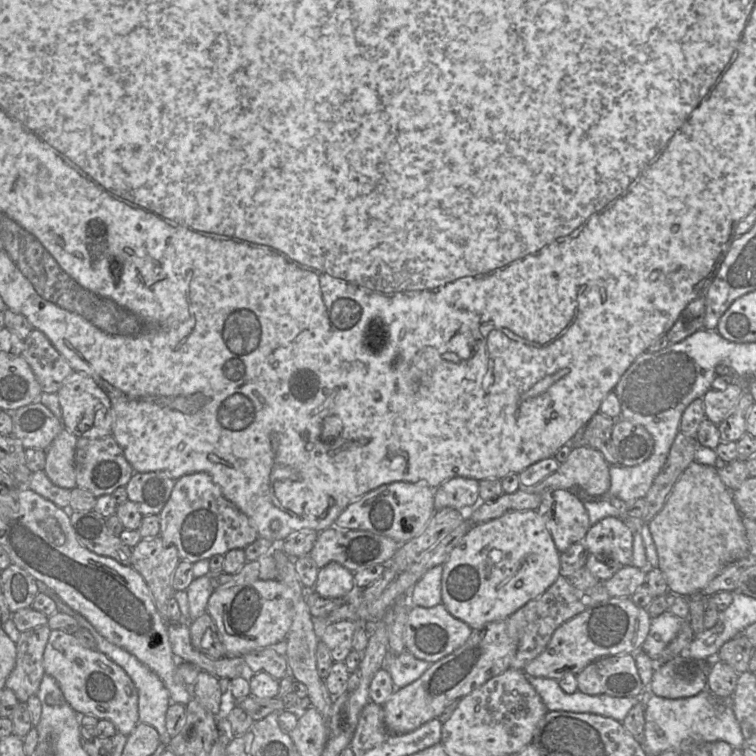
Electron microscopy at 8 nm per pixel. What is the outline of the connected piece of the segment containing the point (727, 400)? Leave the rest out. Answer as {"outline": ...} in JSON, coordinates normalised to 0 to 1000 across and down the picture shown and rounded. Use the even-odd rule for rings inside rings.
{"outline":[[[974,507],[964,508],[958,516],[937,516],[929,526],[934,553],[948,563],[966,548],[981,519],[983,513]]]}

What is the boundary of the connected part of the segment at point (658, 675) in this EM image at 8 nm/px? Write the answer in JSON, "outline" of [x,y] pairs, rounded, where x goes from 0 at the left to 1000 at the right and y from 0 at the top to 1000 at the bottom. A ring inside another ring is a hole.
{"outline":[[[899,868],[880,877],[868,877],[857,914],[882,925],[919,921],[935,911],[937,884],[934,874]]]}

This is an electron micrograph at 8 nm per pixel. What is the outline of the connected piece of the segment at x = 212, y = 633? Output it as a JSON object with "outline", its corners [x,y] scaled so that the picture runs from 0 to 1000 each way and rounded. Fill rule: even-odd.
{"outline":[[[275,810],[250,821],[253,851],[266,864],[290,872],[299,869],[294,840]]]}

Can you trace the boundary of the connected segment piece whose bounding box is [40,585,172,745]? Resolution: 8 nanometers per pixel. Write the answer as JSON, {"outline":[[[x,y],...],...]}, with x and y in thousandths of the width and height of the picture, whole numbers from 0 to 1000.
{"outline":[[[54,774],[53,783],[63,787],[74,798],[78,810],[90,812],[95,815],[106,827],[118,835],[118,837],[124,843],[127,848],[127,858],[131,862],[142,866],[148,874],[163,884],[168,893],[173,897],[179,905],[183,914],[183,943],[184,955],[193,956],[208,964],[213,983],[222,985],[226,979],[226,974],[221,968],[220,963],[220,944],[228,926],[225,923],[225,917],[216,901],[193,880],[185,876],[177,866],[167,861],[165,858],[156,856],[143,847],[140,847],[131,836],[122,828],[122,825],[112,819],[108,813],[95,807],[90,800],[87,800],[73,784],[66,782],[60,774]]]}

